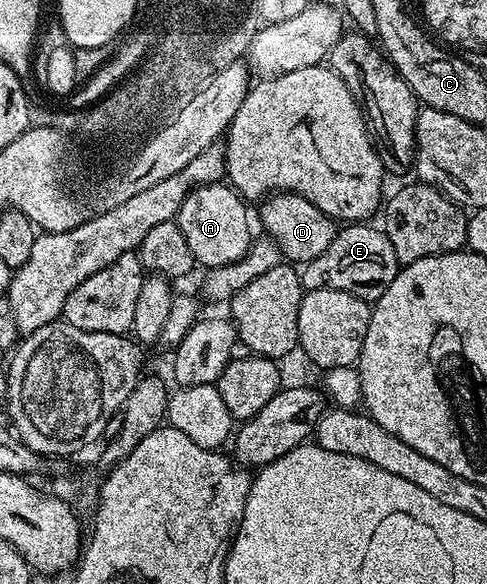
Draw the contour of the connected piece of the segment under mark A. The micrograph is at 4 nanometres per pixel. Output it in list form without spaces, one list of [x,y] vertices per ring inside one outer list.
[[[225,182],[203,183],[201,187],[188,192],[180,205],[176,222],[180,233],[184,233],[184,241],[188,241],[188,249],[192,249],[192,257],[199,268],[232,265],[232,261],[240,261],[244,253],[248,253],[252,242],[250,235],[250,219],[246,216],[247,204],[233,187]]]

